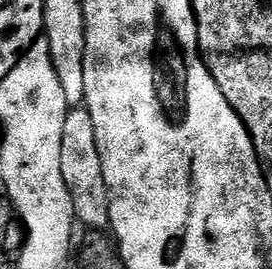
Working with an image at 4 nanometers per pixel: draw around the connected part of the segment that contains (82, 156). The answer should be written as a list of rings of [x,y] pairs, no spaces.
[[[70,108],[63,126],[63,151],[59,155],[59,167],[63,167],[63,183],[71,195],[73,215],[89,231],[105,231],[109,223],[109,192],[103,179],[103,163],[99,159],[99,147],[95,143],[95,122],[88,109]]]

